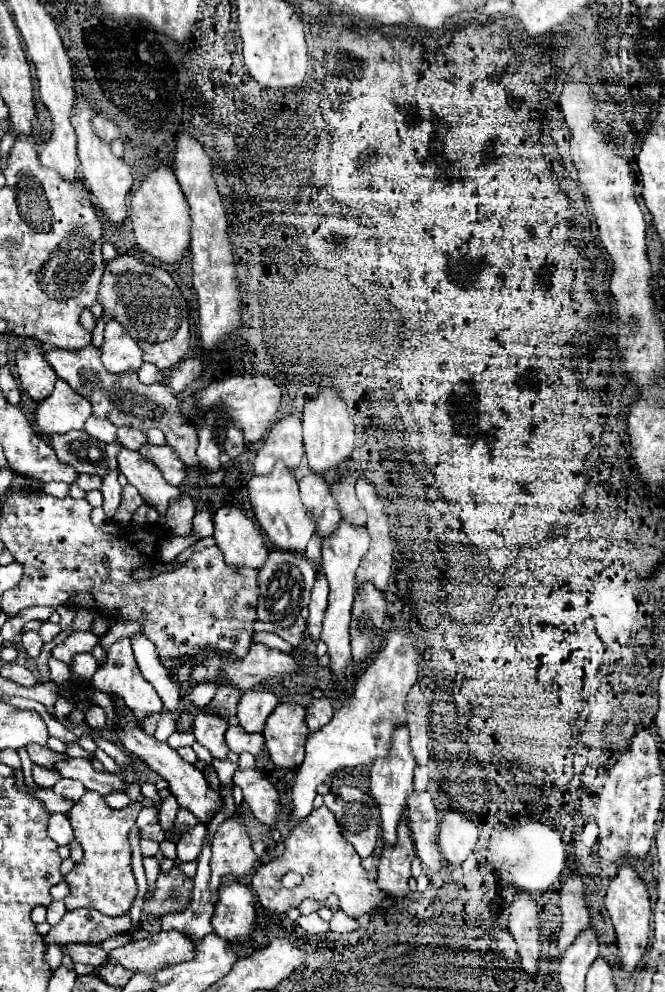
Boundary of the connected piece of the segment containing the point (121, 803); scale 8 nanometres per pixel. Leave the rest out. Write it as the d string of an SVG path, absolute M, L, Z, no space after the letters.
M114 791L114 793L106 795L104 799L106 799L106 803L112 805L114 809L124 809L124 807L128 807L128 803L130 803L128 795L126 795L126 793L120 793L120 791Z

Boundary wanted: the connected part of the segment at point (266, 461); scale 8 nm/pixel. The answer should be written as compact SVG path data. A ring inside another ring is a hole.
M288 415L280 419L264 439L262 447L256 453L254 473L270 473L276 459L282 459L290 471L294 471L304 457L302 445L302 425L298 415Z

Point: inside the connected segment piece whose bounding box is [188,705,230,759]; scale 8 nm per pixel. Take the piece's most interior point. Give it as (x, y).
(209, 728)

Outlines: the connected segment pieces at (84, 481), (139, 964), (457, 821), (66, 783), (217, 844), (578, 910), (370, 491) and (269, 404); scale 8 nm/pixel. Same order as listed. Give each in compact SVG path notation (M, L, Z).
M80 475L80 477L76 479L76 485L82 487L84 491L100 489L100 485L102 485L102 477L96 477L96 475Z
M160 931L142 941L132 941L110 953L108 963L124 965L132 971L156 973L164 965L190 961L196 955L196 943L180 931Z
M442 813L438 845L446 861L462 865L464 859L476 851L476 835L480 833L482 827L478 827L476 813Z
M60 779L52 789L54 789L56 795L66 797L66 799L70 799L70 801L74 801L74 803L80 801L80 797L86 793L84 785L82 785L80 781L72 781L72 779Z
M234 813L226 821L220 823L214 839L212 839L212 901L216 903L216 893L224 875L234 875L240 881L250 873L256 865L256 853L250 845L250 835L246 831L244 813Z
M572 875L562 883L560 889L560 911L562 927L558 933L558 949L564 951L578 933L590 925L590 913L586 907L586 885L580 875Z
M359 478L356 482L356 495L368 513L366 527L370 529L372 543L368 553L362 557L360 567L356 571L356 581L374 583L380 591L386 589L390 573L392 573L392 535L390 535L390 521L384 511L384 505L378 499L378 491L374 483L366 478Z
M232 375L232 377L224 377L220 381L210 383L206 389L196 391L196 395L194 395L196 405L200 409L208 411L210 407L218 407L224 413L228 413L232 417L232 421L244 431L244 437L250 443L256 443L258 439L262 439L262 435L272 427L272 423L276 419L278 405L280 405L280 397L282 397L282 389L268 375Z

